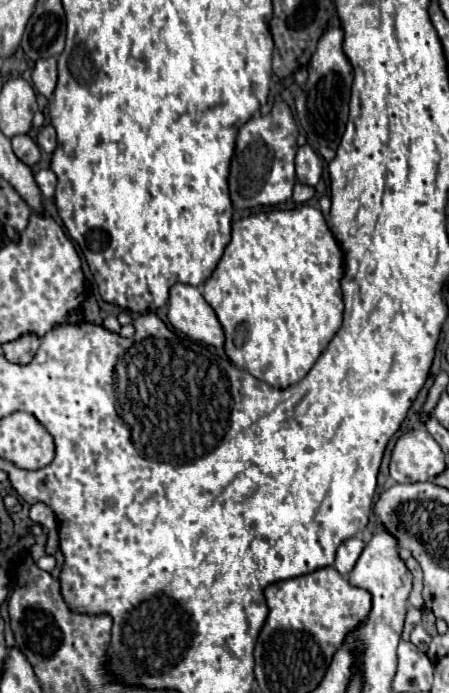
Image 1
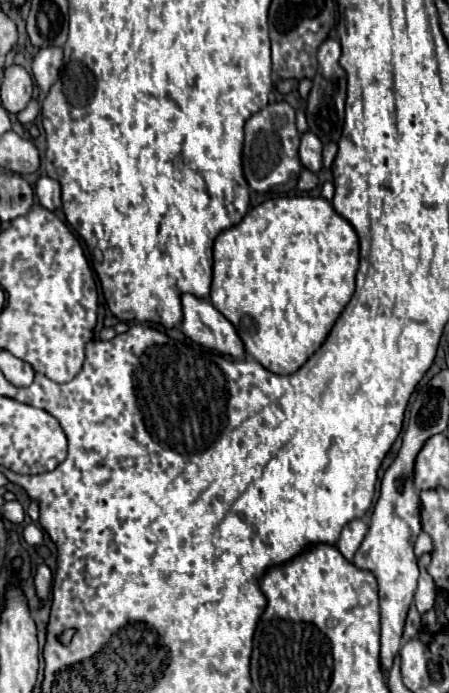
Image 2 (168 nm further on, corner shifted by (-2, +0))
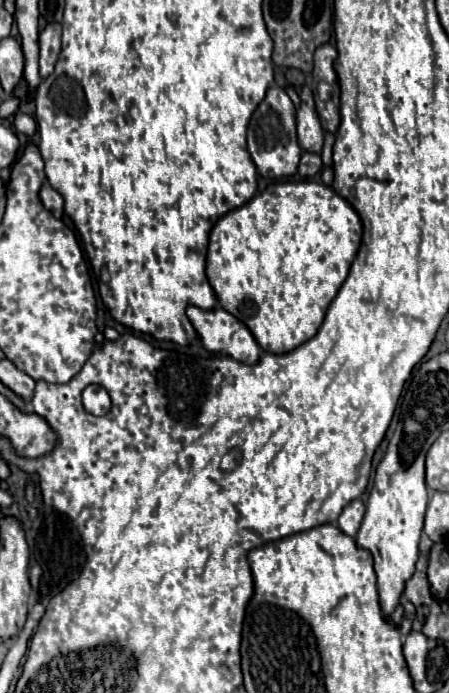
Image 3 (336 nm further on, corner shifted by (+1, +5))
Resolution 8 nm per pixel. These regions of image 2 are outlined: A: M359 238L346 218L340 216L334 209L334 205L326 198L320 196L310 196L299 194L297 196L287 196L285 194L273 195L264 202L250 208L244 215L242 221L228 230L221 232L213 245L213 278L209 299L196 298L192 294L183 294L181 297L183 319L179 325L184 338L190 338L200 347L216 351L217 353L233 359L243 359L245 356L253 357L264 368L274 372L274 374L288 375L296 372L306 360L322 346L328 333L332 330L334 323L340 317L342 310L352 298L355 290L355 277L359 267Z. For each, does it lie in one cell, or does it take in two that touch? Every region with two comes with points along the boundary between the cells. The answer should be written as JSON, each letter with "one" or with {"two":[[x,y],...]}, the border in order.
{"A":{"two":[[209,299],[233,325],[247,355]]}}

